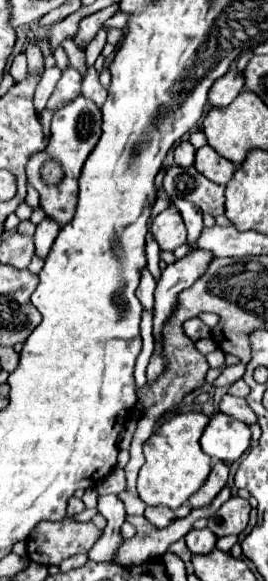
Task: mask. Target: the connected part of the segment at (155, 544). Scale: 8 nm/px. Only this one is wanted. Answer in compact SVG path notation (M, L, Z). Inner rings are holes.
M225 485L209 505L191 509L191 513L185 519L175 519L175 523L171 523L165 529L153 527L151 523L147 523L145 517L127 517L129 523L135 523L137 533L135 533L135 537L131 537L119 545L119 549L115 551L113 563L115 565L137 565L151 557L163 555L171 543L175 543L177 539L185 537L187 531L191 531L193 523L199 517L211 517L229 497L231 497L231 489Z

